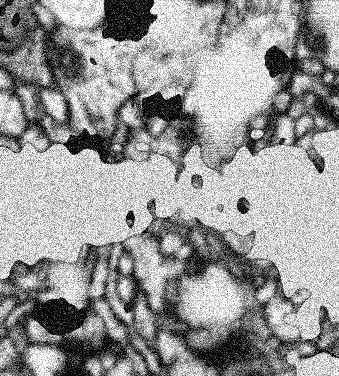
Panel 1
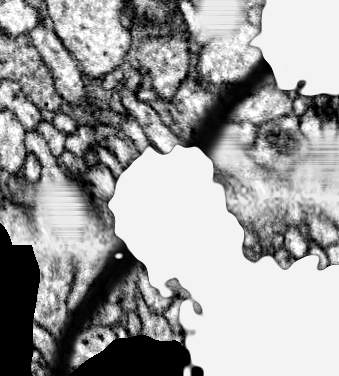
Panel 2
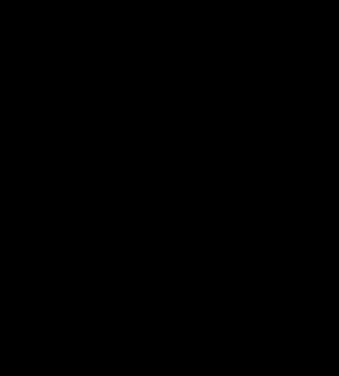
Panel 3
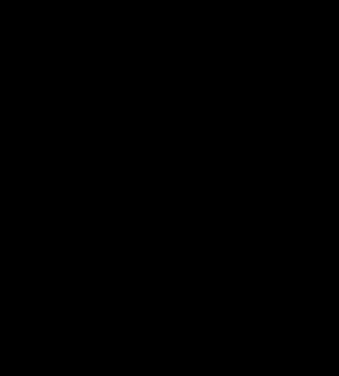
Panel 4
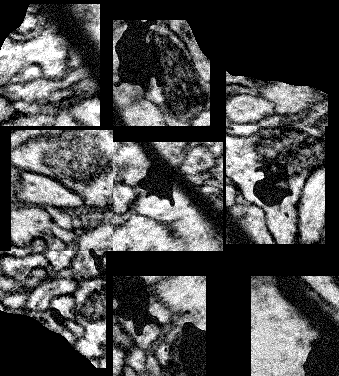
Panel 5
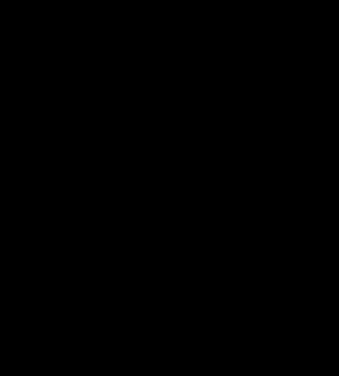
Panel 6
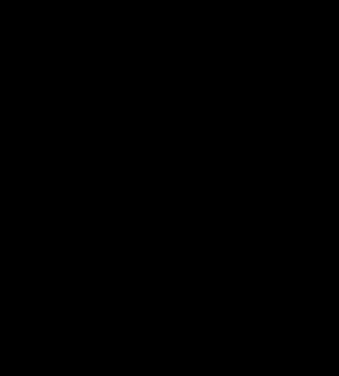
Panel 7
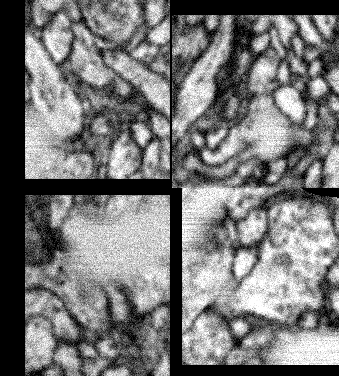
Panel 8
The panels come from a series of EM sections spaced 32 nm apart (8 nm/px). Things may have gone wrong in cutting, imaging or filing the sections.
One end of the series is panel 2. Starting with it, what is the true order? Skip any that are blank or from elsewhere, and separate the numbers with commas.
2, 8, 1, 5

